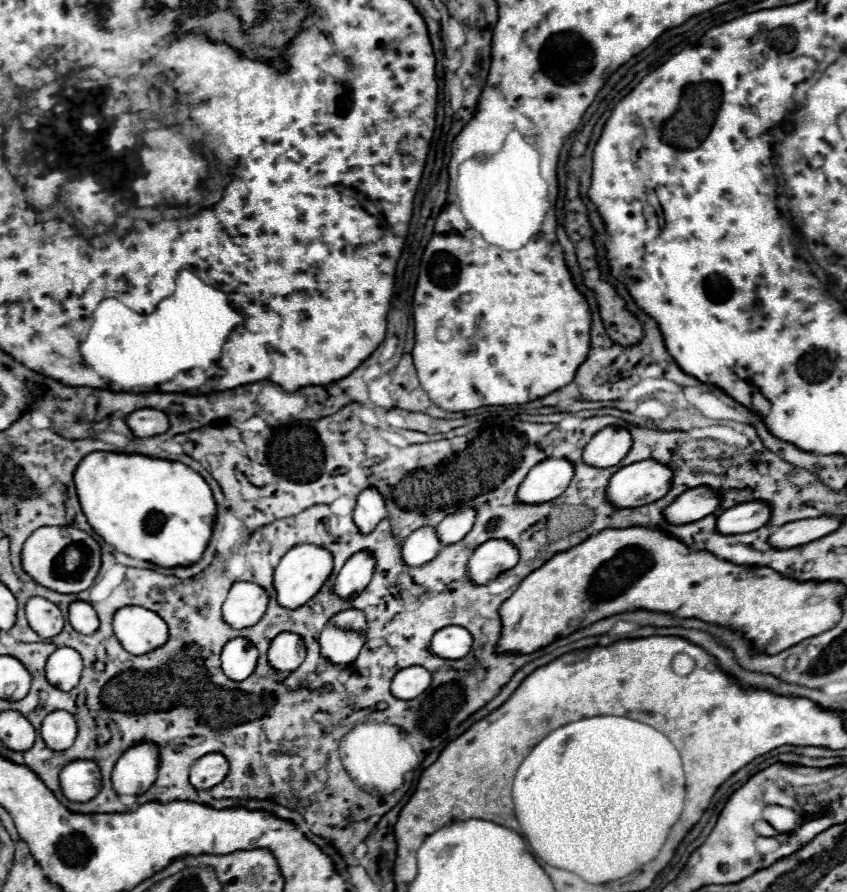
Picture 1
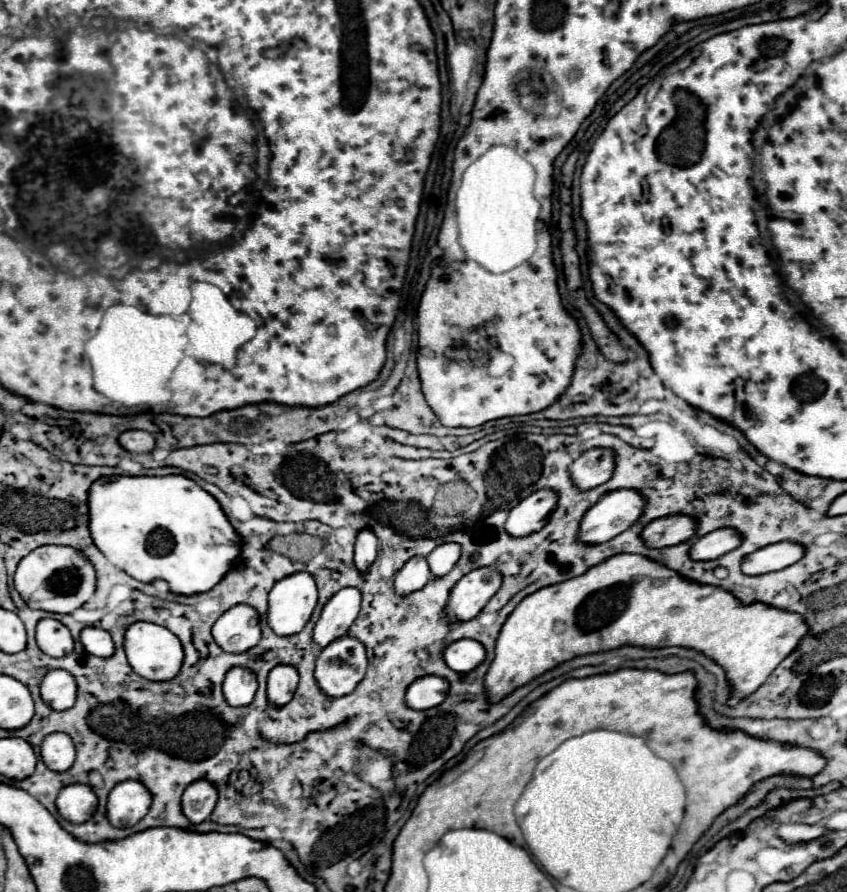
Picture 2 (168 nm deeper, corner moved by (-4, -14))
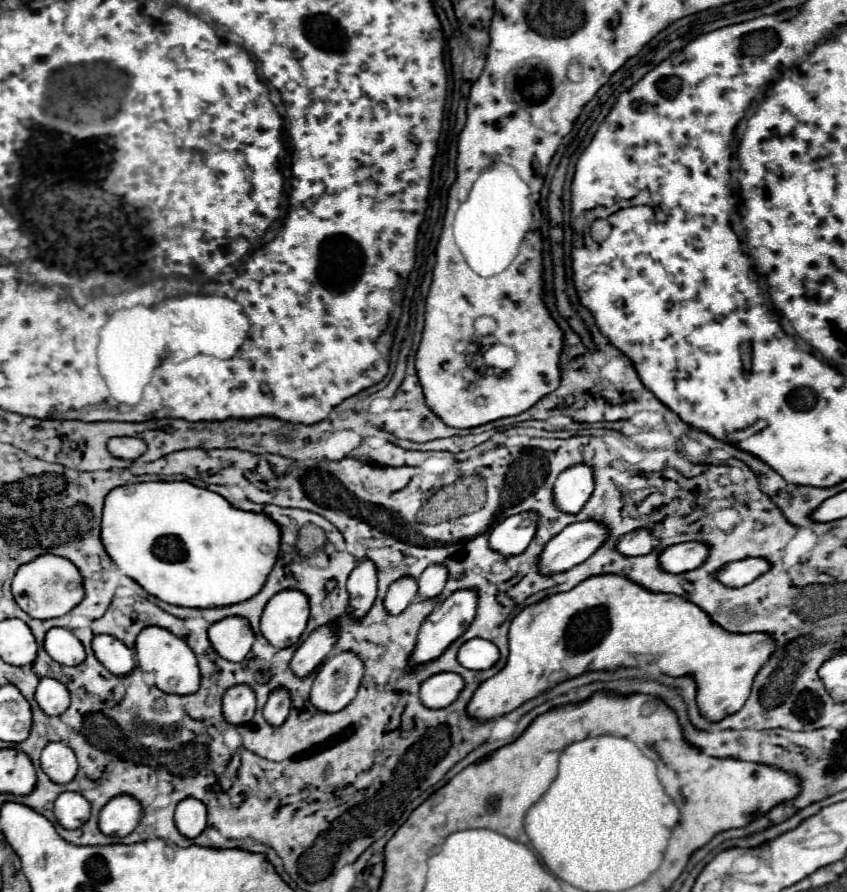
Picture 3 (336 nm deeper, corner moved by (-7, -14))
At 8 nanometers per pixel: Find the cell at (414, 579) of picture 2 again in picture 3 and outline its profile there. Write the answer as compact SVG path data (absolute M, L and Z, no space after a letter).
M400 578L396 582L390 584L386 598L384 598L384 606L388 614L400 614L402 610L406 610L406 606L410 602L414 602L418 594L418 582L414 578Z

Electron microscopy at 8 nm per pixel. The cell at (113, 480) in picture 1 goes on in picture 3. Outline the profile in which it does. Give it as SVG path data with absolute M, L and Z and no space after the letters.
M144 482L144 484L120 486L106 496L104 516L102 516L102 542L104 542L104 548L106 548L108 556L122 570L122 574L136 580L148 594L156 596L158 600L174 604L174 606L186 606L186 608L224 608L224 606L230 606L230 604L244 602L244 600L252 598L254 594L258 594L262 590L270 570L278 562L280 530L278 530L278 524L268 514L238 510L238 508L230 506L230 502L226 498L222 498L220 494L210 492L206 488L198 488L190 482Z

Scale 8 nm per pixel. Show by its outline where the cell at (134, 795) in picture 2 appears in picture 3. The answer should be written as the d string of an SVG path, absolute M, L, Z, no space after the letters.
M118 796L112 798L102 810L98 818L98 828L102 834L124 838L128 836L136 824L140 822L140 802L134 800L132 796Z

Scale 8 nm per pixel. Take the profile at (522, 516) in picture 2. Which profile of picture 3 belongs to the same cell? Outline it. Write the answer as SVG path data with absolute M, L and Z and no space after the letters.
M522 512L506 518L490 532L490 548L506 558L522 554L536 532L536 522L538 516L534 512Z

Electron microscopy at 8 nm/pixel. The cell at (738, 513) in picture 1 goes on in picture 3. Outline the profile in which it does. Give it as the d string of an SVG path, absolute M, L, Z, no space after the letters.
M684 542L668 546L660 552L658 564L664 572L670 574L682 574L688 570L698 568L708 556L708 548L700 542Z

